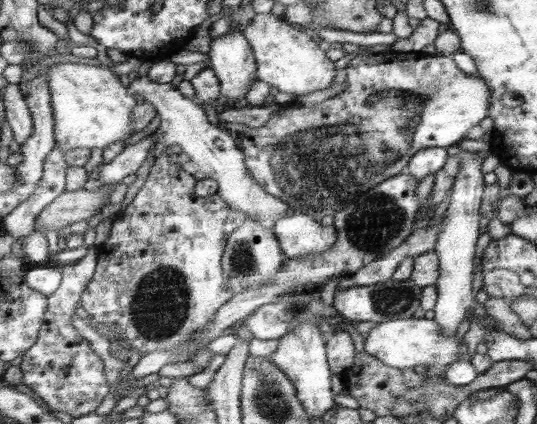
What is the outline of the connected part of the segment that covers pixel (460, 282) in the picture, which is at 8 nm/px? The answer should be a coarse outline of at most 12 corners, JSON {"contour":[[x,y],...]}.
{"contour":[[461,162],[434,247],[437,303],[430,316],[452,338],[478,301],[472,292],[484,180]]}

